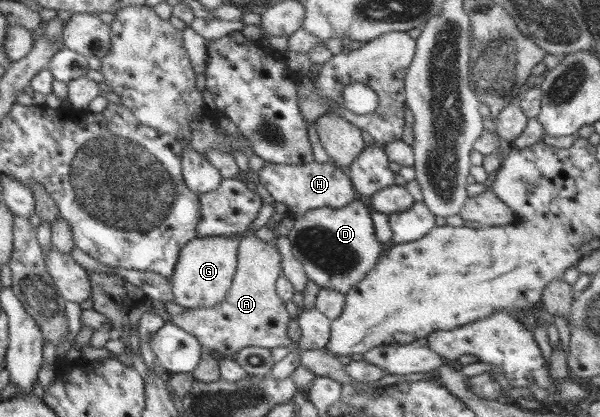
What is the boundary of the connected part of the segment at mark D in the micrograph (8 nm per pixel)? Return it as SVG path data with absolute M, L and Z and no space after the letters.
M354 199L344 207L319 207L295 216L287 236L294 257L302 263L308 280L320 288L331 288L345 294L376 267L385 254L385 248L375 236L371 212L371 207Z

